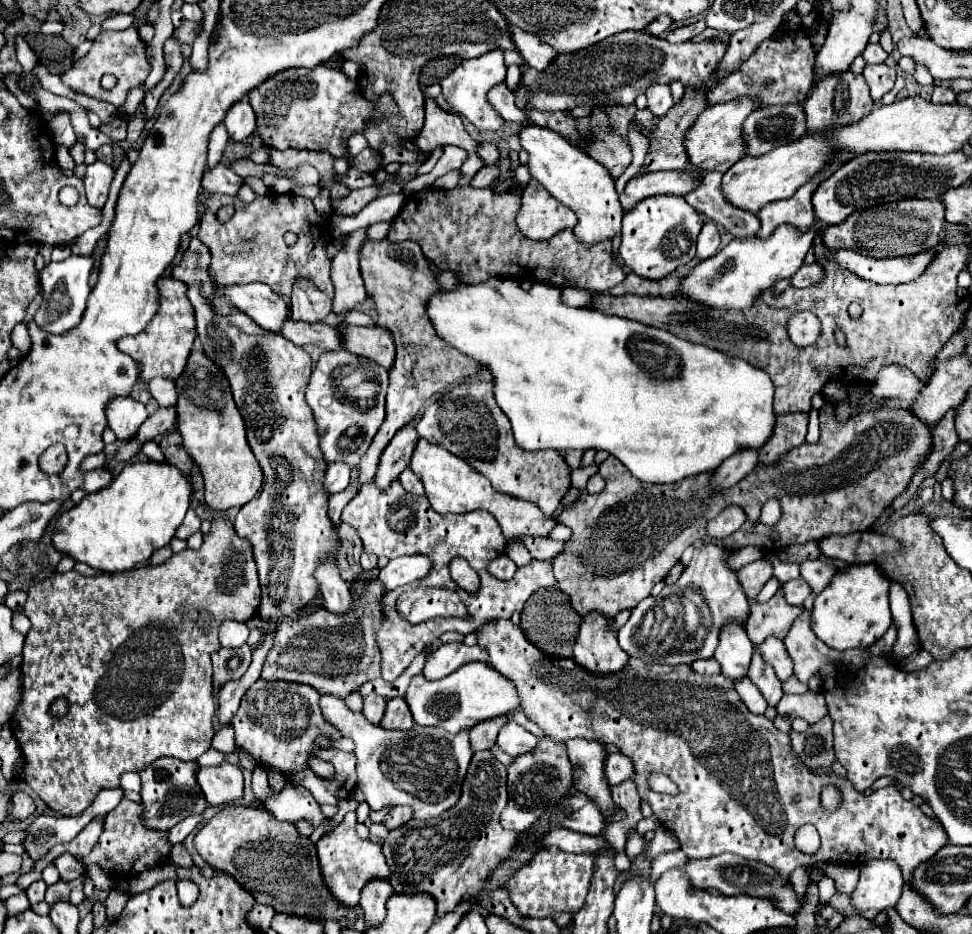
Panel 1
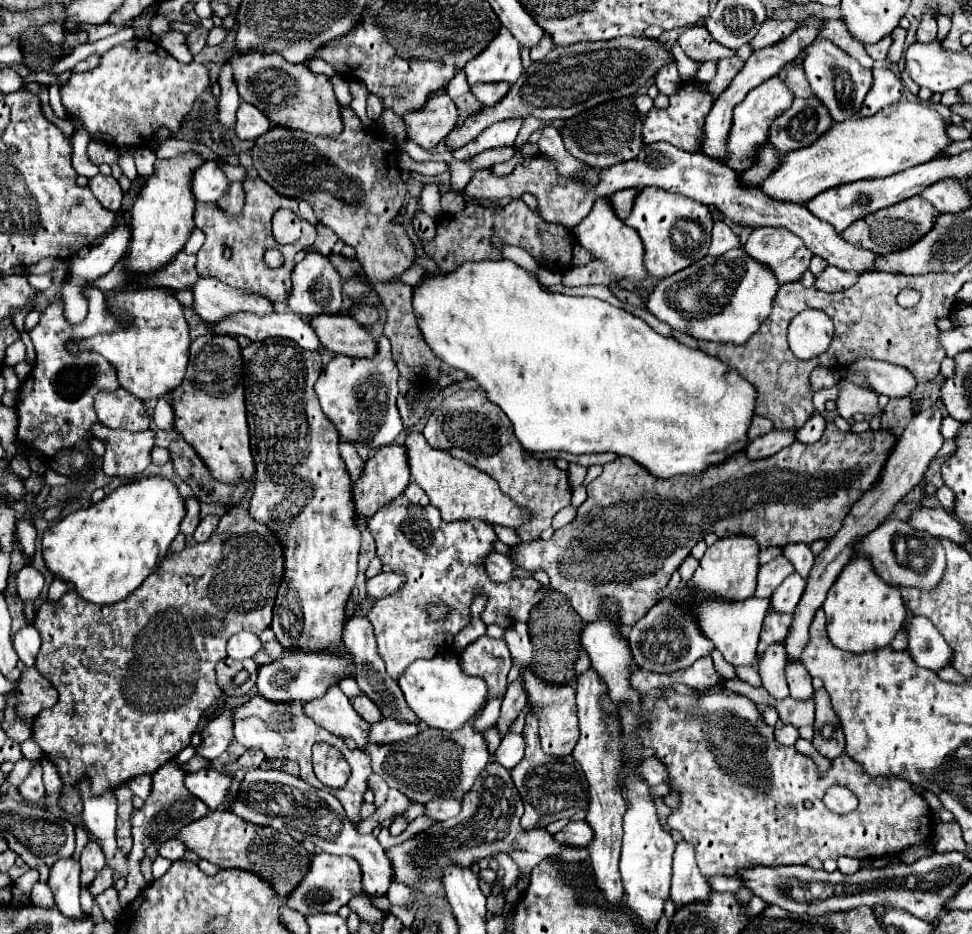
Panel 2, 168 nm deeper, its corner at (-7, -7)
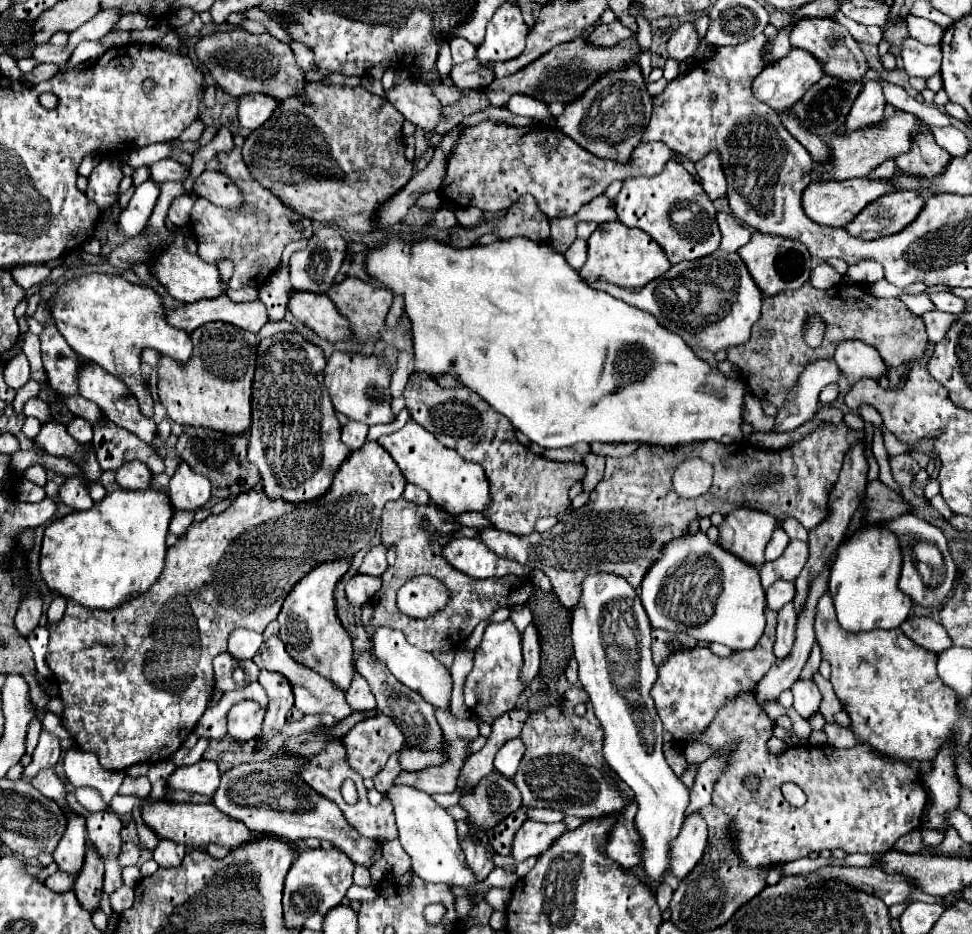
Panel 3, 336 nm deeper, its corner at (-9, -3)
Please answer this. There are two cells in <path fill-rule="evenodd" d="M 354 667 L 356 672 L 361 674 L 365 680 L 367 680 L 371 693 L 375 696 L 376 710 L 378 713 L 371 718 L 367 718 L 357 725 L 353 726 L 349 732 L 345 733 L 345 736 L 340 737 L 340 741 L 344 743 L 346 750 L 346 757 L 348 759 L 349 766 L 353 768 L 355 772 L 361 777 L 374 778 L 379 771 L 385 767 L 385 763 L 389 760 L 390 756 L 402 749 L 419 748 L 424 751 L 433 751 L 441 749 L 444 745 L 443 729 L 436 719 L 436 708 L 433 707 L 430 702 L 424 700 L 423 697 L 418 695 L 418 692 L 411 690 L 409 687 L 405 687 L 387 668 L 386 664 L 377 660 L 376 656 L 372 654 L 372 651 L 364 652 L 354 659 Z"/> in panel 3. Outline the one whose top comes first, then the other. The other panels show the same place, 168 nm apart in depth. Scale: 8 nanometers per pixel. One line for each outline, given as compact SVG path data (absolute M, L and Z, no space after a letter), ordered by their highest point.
M372 651L364 652L354 659L356 672L367 680L371 693L375 696L378 713L389 716L401 733L405 735L404 749L419 748L424 751L441 749L444 745L443 729L436 719L436 708L418 695L418 692L405 687L387 668L386 664L377 660Z
M382 713L359 722L339 739L344 743L349 766L364 779L374 778L385 767L390 756L397 751L402 751L405 744L405 735L401 733L400 728L397 728L389 716Z

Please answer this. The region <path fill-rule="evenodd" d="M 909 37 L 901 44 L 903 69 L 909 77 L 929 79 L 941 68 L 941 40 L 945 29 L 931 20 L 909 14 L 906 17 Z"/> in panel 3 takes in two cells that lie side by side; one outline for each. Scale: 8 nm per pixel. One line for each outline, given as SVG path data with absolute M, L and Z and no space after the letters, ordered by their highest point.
M909 14L906 17L909 36L927 45L940 45L945 29L931 20Z
M907 37L901 44L903 69L909 77L919 76L929 79L941 68L940 45L927 45L914 37Z

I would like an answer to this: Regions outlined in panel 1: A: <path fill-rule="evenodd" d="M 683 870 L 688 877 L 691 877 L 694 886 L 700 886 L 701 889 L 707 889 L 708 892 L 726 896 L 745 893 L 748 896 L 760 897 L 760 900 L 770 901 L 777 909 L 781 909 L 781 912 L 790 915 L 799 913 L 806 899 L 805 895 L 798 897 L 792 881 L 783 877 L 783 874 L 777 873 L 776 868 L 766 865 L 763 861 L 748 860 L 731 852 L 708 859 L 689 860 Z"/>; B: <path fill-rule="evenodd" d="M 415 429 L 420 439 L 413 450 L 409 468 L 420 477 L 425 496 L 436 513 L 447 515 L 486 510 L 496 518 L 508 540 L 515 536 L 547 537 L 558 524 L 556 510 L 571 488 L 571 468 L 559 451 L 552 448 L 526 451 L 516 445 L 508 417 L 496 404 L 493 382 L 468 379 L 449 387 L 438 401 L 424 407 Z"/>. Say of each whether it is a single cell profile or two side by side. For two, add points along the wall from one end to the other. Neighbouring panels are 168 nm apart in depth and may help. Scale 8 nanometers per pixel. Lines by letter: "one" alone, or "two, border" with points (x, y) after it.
A: one
B: two, border (420, 438), (465, 459), (496, 491), (531, 500), (546, 514), (555, 515)

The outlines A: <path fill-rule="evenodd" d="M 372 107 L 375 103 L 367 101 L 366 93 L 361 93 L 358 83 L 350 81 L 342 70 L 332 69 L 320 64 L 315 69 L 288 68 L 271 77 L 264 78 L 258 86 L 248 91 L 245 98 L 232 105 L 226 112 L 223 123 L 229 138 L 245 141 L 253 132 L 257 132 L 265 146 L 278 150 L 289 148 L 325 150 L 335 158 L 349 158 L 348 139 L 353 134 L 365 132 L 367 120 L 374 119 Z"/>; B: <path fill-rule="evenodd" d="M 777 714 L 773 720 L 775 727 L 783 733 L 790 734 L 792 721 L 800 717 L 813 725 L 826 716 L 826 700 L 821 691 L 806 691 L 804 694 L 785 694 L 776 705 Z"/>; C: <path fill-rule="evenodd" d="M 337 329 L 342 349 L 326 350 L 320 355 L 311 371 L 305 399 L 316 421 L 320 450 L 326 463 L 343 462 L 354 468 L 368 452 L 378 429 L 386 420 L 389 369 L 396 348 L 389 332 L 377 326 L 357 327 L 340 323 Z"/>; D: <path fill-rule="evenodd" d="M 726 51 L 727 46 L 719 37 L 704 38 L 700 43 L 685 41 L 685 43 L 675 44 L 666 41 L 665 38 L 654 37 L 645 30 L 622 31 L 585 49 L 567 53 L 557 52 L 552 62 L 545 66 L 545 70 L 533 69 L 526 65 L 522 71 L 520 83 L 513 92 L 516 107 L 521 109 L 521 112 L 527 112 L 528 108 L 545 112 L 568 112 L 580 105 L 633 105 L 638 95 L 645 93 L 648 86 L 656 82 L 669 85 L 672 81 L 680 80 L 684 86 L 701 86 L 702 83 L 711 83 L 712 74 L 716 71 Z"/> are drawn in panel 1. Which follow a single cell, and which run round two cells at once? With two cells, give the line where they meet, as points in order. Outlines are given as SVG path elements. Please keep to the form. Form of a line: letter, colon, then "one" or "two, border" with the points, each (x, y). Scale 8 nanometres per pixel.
A: two, border (245, 98), (256, 117), (255, 131)
B: one
C: two, border (341, 349), (375, 360), (388, 370)
D: one

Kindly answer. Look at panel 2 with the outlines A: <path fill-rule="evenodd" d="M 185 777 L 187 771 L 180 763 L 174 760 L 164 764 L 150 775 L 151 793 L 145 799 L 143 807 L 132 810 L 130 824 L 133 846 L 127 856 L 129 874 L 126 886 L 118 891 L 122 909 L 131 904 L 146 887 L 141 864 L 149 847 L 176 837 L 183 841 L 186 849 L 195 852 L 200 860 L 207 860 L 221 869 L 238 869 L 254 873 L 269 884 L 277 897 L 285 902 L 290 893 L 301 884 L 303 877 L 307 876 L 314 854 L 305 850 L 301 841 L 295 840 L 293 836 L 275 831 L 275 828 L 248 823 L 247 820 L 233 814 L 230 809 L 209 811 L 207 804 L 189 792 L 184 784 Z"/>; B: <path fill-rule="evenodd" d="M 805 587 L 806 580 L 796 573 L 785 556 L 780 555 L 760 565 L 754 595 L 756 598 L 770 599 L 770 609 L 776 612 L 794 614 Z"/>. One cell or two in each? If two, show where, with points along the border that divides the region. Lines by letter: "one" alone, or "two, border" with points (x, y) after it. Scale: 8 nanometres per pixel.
A: two, border (210, 811), (199, 819), (191, 820), (176, 834), (177, 836)
B: two, border (795, 573), (791, 573), (772, 592), (770, 598)

